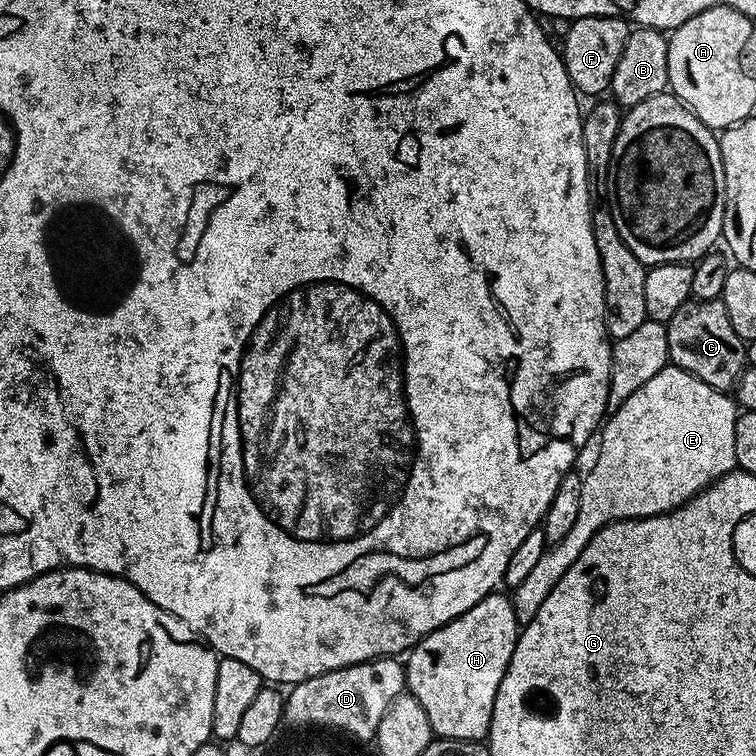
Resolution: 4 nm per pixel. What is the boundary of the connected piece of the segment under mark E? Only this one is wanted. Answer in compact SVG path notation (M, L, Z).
M667 366L659 370L654 378L634 391L630 398L626 398L626 402L623 402L622 406L618 406L616 412L611 413L603 421L602 431L599 433L599 436L601 435L600 453L597 454L596 461L592 464L592 469L586 474L583 473L582 506L578 506L578 518L574 521L574 527L570 530L570 534L566 534L566 538L562 538L556 544L551 545L545 551L544 556L538 558L538 563L530 569L530 575L518 587L511 589L510 599L514 606L514 614L518 623L522 626L526 625L532 621L534 614L538 614L538 606L542 606L546 594L550 594L550 590L554 590L554 586L560 581L562 574L566 574L566 570L570 570L570 566L578 558L578 554L582 554L582 550L588 545L595 532L602 530L607 524L612 524L615 520L635 520L637 516L657 516L663 512L673 512L675 508L682 506L690 498L694 498L702 489L709 488L715 480L733 471L737 467L736 451L734 450L734 430L736 429L737 415L738 405L731 395L725 394L721 389L710 386L698 378L694 378L694 374L675 366Z

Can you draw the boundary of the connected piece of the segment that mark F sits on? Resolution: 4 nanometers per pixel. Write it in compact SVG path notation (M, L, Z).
M583 16L569 23L568 31L562 37L562 55L566 74L577 93L584 95L585 92L596 98L611 89L614 70L618 58L622 58L629 31L629 21L620 16Z

